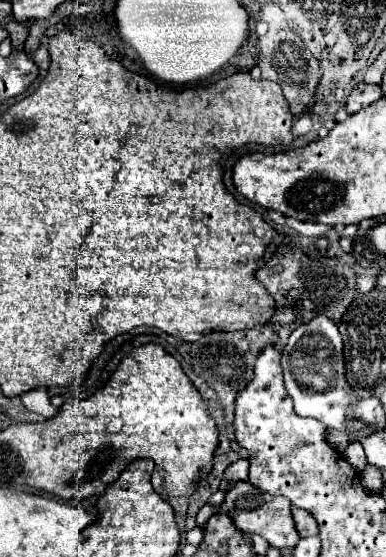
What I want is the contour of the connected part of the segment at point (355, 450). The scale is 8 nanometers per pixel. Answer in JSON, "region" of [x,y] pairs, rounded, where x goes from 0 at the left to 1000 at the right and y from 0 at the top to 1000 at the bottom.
{"region":[[[909,792],[899,799],[899,806],[889,810],[889,820],[904,828],[909,838],[920,842],[940,842],[940,835],[951,835],[951,824],[946,824],[946,813],[940,813],[940,799],[930,792]]]}

